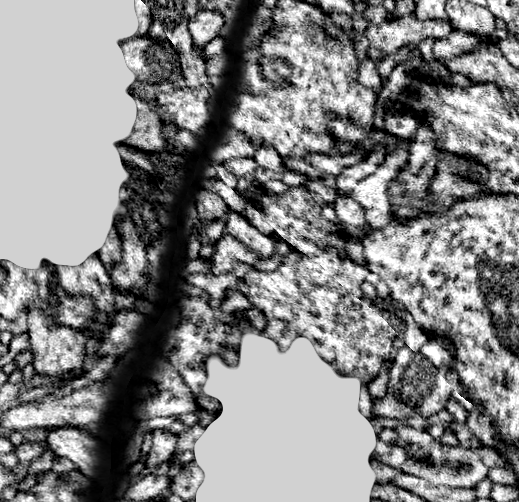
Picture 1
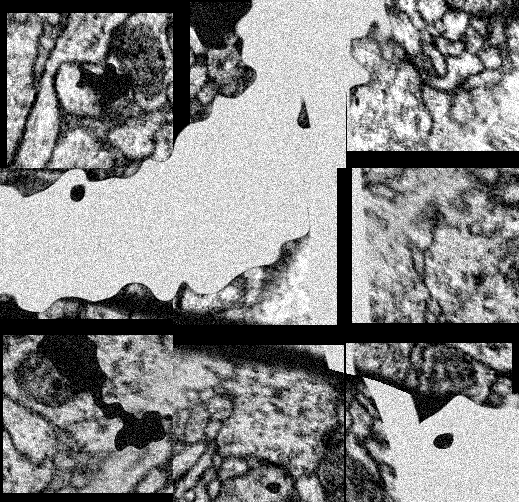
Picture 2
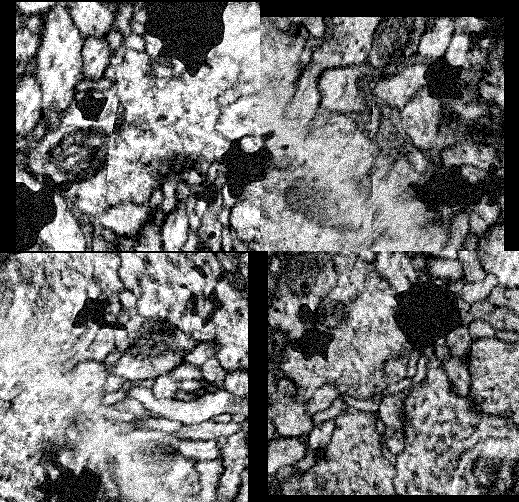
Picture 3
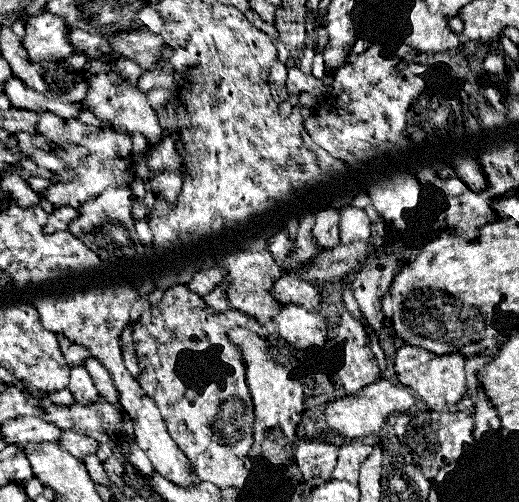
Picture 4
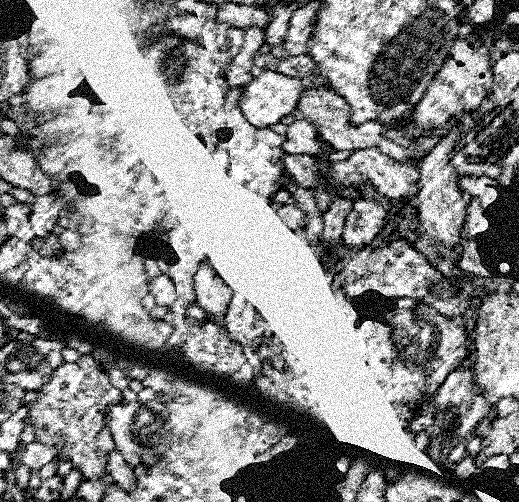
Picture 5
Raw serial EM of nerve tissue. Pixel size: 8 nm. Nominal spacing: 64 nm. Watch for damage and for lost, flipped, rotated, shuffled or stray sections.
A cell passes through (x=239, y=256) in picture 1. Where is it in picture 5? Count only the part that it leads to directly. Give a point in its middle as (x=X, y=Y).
(x=212, y=296)

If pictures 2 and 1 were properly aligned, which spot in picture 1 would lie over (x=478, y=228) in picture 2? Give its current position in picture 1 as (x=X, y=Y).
(x=432, y=209)

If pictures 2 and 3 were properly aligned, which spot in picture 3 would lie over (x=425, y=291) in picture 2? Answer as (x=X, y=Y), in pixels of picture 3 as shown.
(x=119, y=283)

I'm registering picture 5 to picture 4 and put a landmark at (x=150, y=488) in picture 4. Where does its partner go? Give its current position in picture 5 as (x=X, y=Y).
(x=446, y=434)

